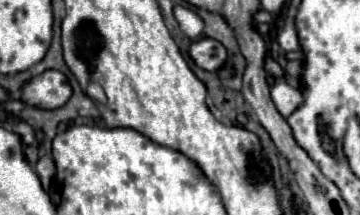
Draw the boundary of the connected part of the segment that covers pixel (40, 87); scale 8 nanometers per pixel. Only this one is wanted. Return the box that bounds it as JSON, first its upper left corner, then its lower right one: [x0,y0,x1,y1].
[22,70,72,110]

